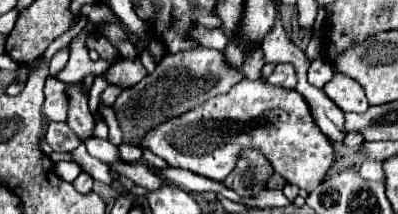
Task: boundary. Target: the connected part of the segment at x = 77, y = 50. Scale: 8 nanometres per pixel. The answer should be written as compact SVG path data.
M84 28L84 30L74 38L74 42L70 44L70 60L68 60L68 64L66 64L58 74L54 74L54 78L58 78L60 82L66 82L66 84L70 84L70 82L82 82L82 78L88 76L88 74L100 76L102 72L108 70L110 60L102 60L102 58L100 58L100 60L92 62L92 60L88 58L86 36L88 36L88 32L86 32L86 28Z

